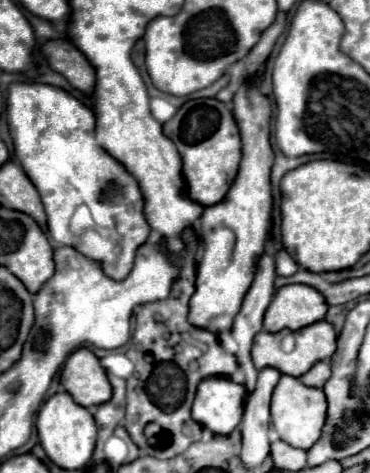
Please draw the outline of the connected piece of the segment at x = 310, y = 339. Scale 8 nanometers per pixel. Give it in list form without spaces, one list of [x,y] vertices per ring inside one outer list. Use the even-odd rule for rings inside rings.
[[[325,320],[315,322],[311,326],[305,326],[296,331],[283,329],[277,334],[271,332],[261,332],[257,334],[257,338],[253,340],[253,348],[251,348],[251,358],[257,370],[263,368],[275,368],[281,374],[289,374],[289,376],[303,376],[305,372],[309,372],[313,368],[313,364],[327,360],[333,356],[337,348],[337,336],[333,332],[333,326]]]

